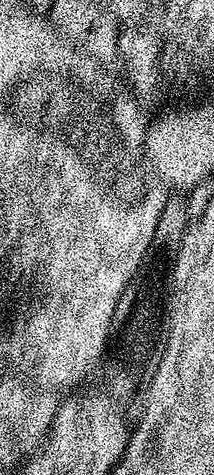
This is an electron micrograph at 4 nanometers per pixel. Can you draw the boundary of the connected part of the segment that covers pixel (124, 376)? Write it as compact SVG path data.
M167 198L164 210L160 212L160 221L156 221L156 233L152 233L152 245L148 245L145 264L132 277L120 301L116 301L104 356L109 390L115 396L134 395L138 390L139 394L147 386L150 376L156 373L160 357L164 357L168 330L168 273L173 272L191 222L185 198Z

